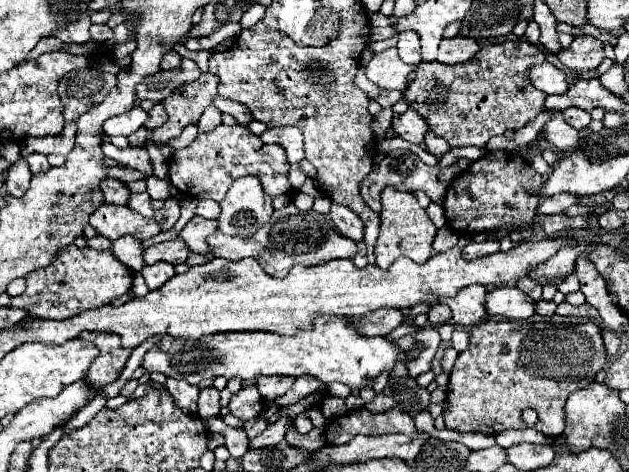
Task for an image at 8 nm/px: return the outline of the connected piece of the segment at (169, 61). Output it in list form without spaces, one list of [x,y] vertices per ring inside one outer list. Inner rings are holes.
[[[168,50],[164,56],[162,56],[160,68],[161,70],[173,70],[176,66],[180,66],[182,62],[182,56],[176,54],[174,50]]]

